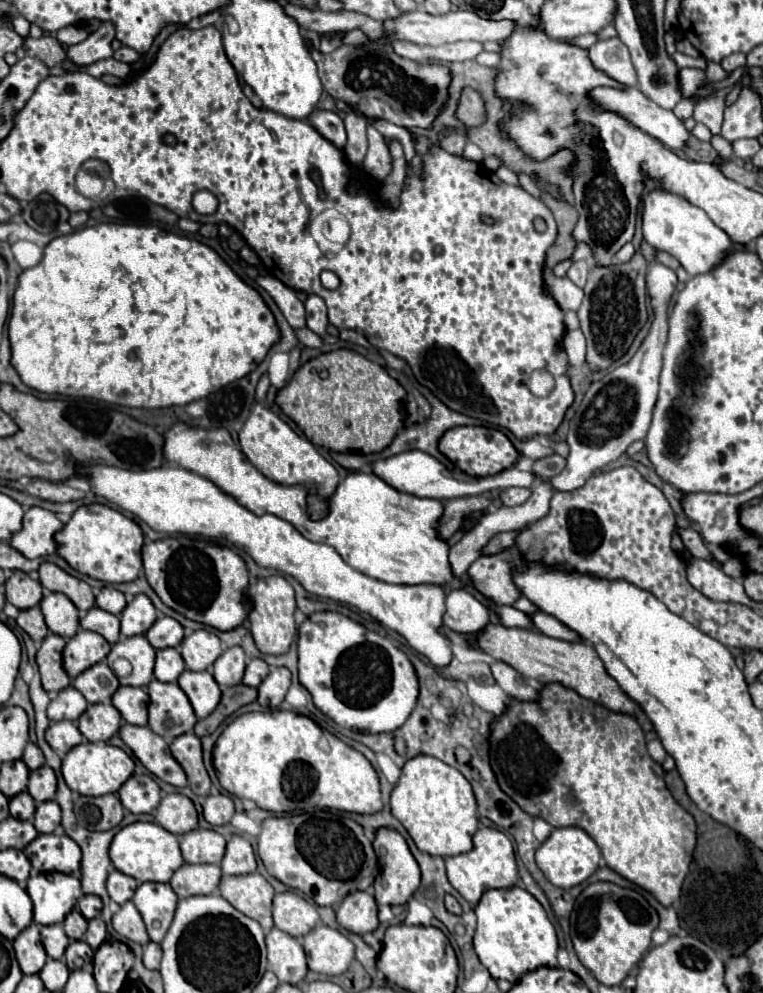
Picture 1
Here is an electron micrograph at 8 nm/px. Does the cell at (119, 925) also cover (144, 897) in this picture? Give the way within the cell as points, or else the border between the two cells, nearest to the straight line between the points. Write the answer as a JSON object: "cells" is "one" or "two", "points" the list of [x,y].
{"cells":"two","points":[[132,900],[145,922],[150,940]]}

